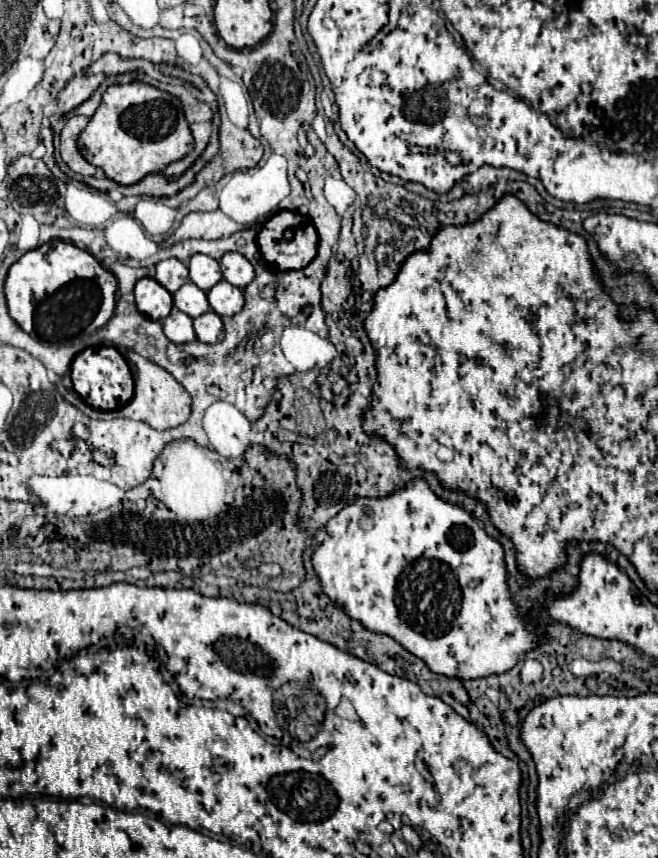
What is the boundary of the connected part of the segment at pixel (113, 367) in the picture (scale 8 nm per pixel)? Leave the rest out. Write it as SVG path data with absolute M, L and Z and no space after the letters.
M114 346L82 350L72 362L72 384L76 394L96 410L116 410L128 404L134 392L134 380L122 354Z

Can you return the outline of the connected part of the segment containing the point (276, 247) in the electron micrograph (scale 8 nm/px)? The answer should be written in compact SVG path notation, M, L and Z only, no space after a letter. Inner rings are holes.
M282 210L278 214L274 214L266 224L264 228L260 230L258 234L258 248L264 256L264 260L276 268L276 270L300 270L300 268L306 268L312 258L316 256L316 250L318 250L318 234L316 234L316 228L312 228L312 220L308 220L308 216L302 216L298 212L290 212L290 210ZM292 228L294 230L294 236L290 240L284 238L284 232Z

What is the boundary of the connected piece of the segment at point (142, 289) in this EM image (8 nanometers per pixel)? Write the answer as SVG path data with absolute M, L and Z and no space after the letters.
M142 278L134 286L136 306L150 320L162 320L172 310L172 296L154 278Z

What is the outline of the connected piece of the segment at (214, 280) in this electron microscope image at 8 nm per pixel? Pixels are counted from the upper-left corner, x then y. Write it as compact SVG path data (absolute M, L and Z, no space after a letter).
M194 254L190 258L188 272L190 272L190 280L204 292L208 292L214 284L218 284L222 280L218 260L204 256L204 254Z

